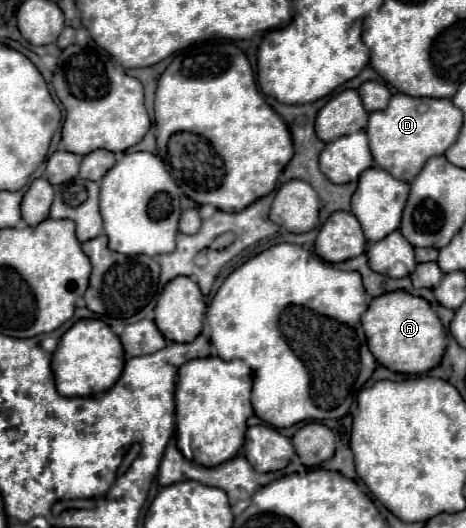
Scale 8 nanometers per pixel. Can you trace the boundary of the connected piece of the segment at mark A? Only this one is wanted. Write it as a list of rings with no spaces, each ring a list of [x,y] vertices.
[[[390,291],[374,297],[362,315],[362,327],[376,361],[396,373],[422,375],[440,363],[446,349],[442,321],[424,297],[410,295],[408,291]]]

